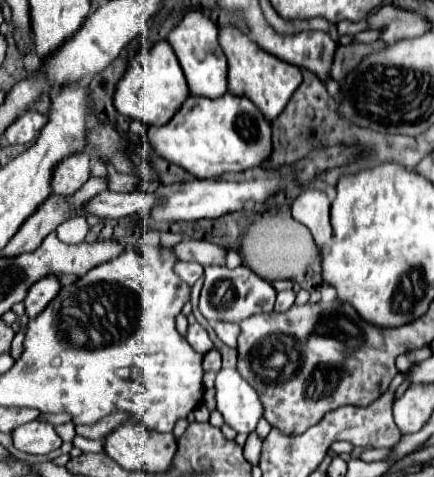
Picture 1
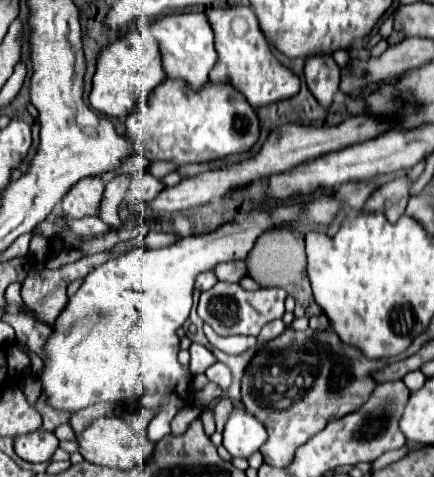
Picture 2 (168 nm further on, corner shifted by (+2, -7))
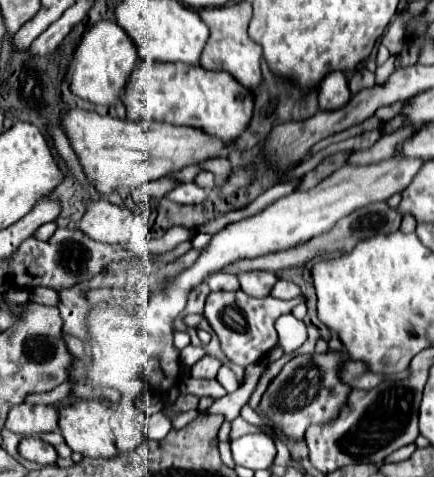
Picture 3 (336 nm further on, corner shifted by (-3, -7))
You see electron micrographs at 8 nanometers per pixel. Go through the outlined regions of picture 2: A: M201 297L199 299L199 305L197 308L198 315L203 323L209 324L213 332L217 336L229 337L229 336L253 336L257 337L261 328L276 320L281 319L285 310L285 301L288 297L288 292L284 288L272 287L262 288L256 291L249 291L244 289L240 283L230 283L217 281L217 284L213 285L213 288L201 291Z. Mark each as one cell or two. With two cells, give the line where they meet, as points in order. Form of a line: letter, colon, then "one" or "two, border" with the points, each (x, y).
A: one

